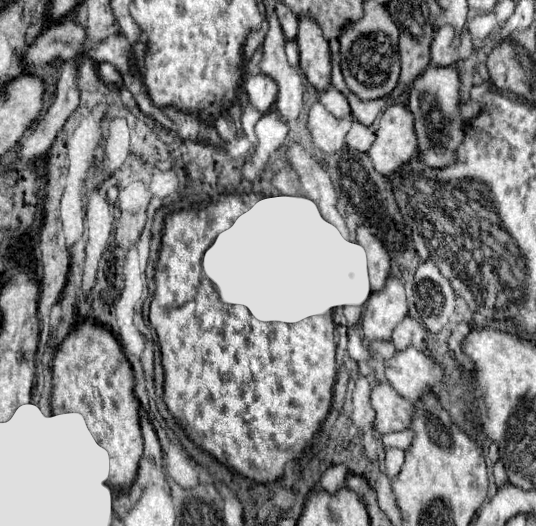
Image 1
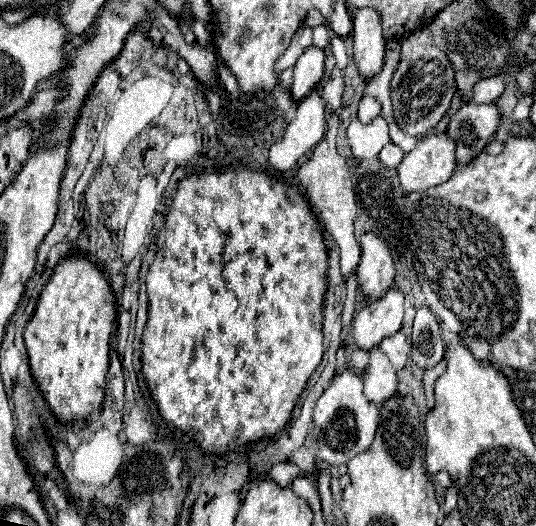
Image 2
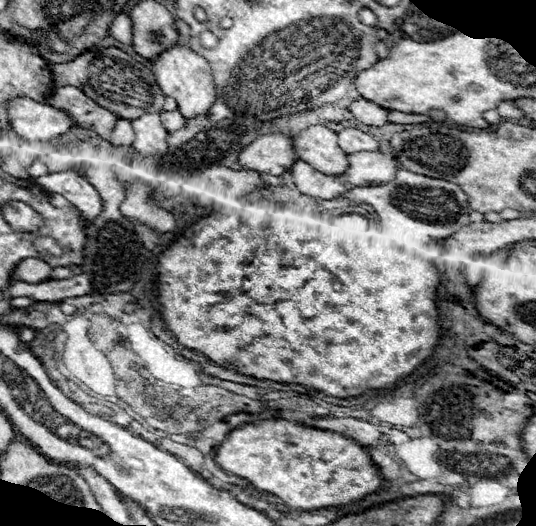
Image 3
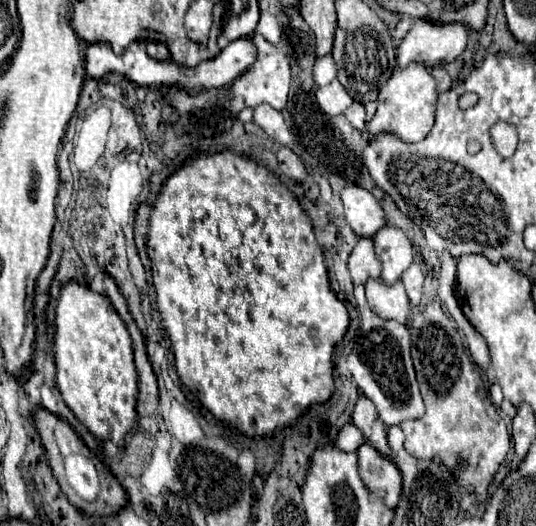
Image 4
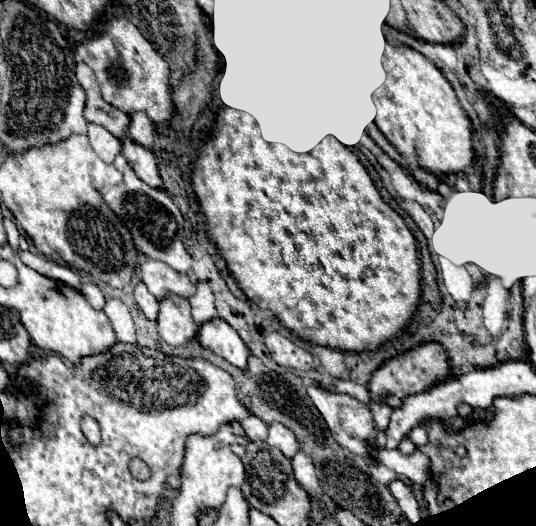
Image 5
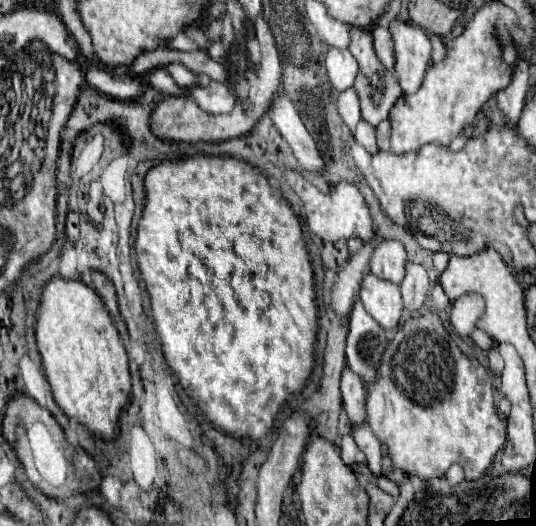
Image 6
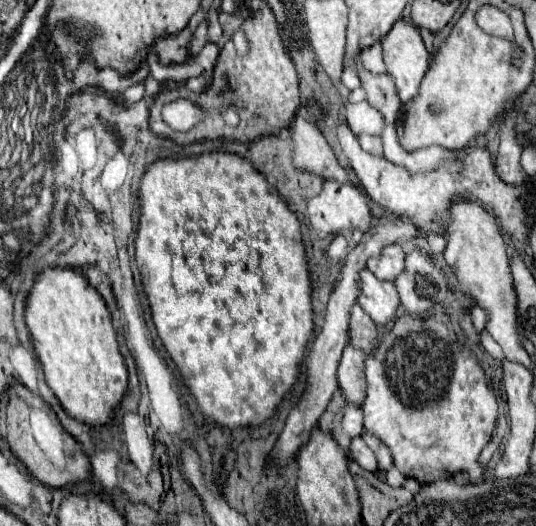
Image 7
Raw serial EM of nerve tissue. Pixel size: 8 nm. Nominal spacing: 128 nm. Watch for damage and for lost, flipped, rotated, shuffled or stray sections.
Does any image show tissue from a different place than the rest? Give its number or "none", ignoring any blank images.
none

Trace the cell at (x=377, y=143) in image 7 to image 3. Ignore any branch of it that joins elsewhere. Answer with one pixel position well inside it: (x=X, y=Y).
(x=172, y=120)

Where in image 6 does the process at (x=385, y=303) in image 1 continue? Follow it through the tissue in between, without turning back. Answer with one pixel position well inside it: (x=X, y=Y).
(x=388, y=263)

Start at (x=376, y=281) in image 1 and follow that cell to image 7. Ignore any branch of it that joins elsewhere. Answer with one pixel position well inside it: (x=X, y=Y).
(x=340, y=207)

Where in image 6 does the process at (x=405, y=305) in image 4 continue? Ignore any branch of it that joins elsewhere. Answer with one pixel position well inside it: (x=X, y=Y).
(x=383, y=300)

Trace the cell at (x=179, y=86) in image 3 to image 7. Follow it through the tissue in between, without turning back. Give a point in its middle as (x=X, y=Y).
(x=469, y=85)

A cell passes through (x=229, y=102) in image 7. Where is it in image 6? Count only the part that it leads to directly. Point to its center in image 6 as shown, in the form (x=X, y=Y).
(x=179, y=119)

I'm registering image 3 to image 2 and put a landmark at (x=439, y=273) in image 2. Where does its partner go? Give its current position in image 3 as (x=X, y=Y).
(x=293, y=89)

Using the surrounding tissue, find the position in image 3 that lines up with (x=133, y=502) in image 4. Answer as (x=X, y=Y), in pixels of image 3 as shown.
(x=430, y=492)

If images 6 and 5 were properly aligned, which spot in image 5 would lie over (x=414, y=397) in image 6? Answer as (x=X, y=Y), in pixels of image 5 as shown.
(x=101, y=207)

